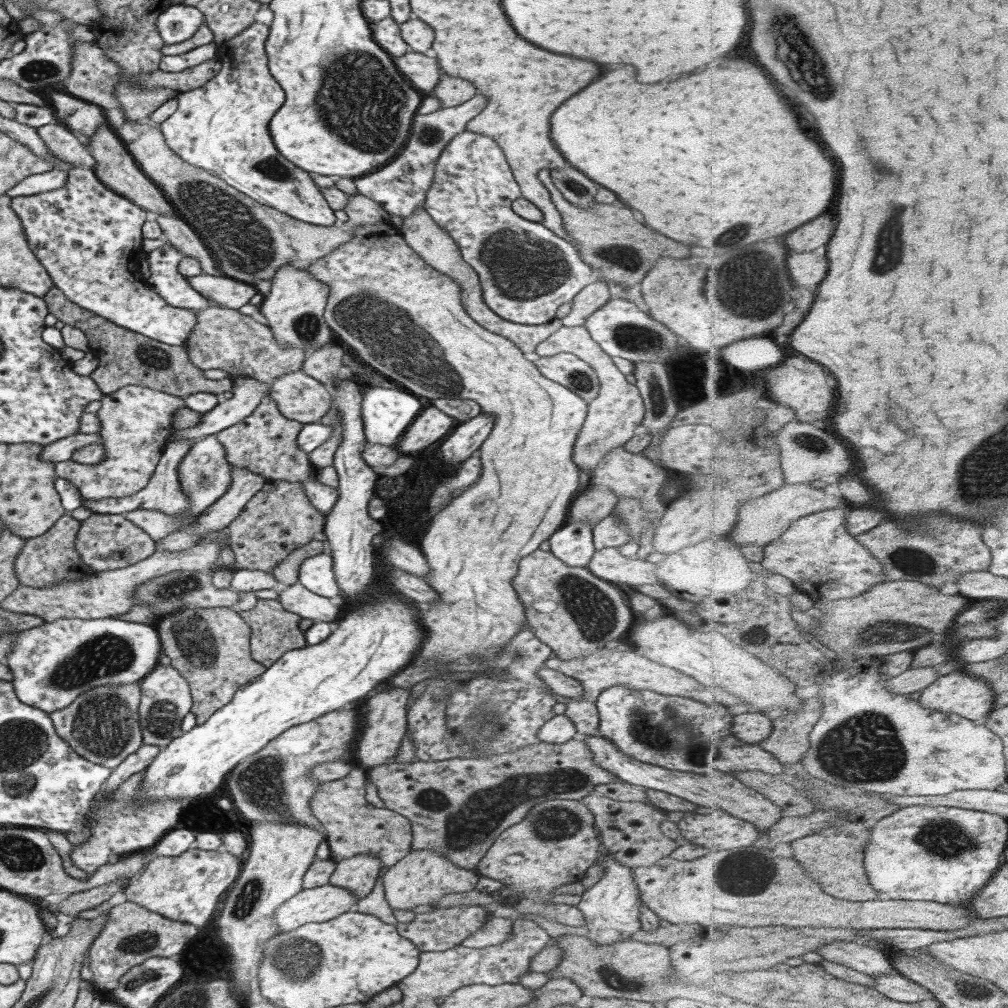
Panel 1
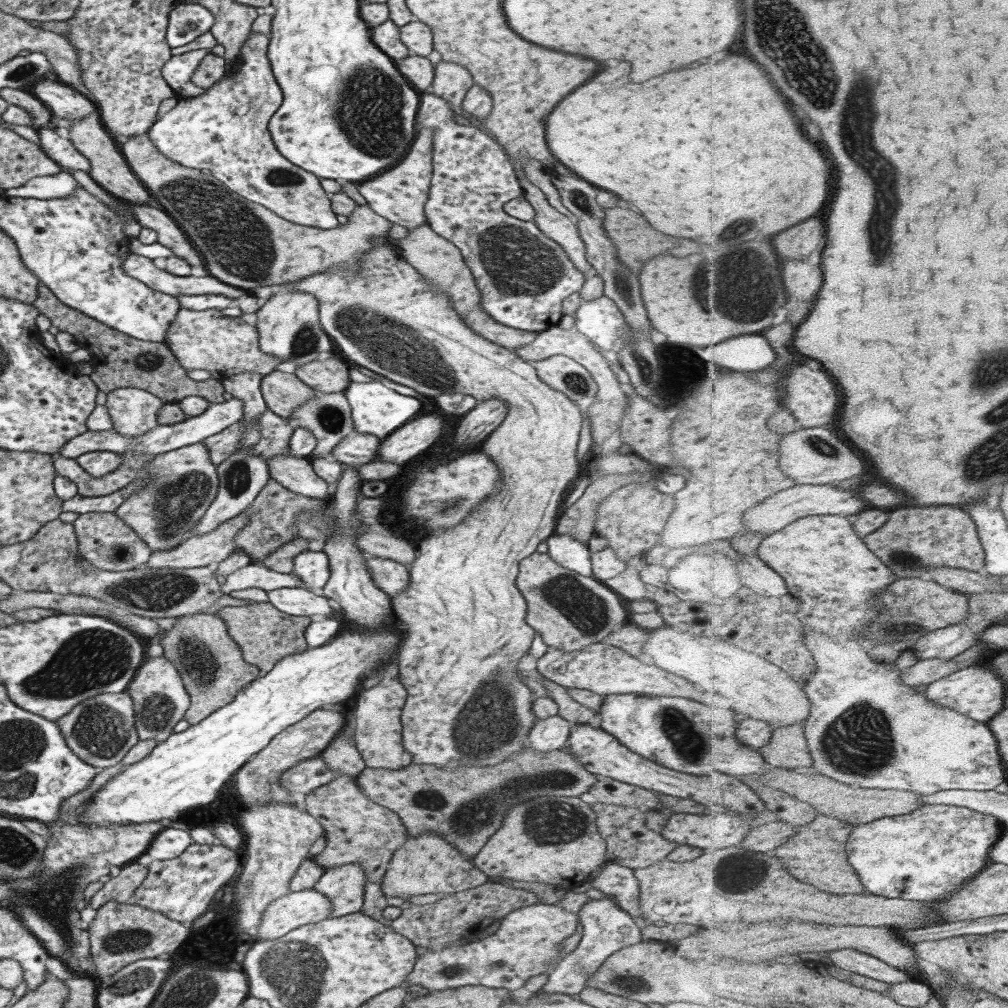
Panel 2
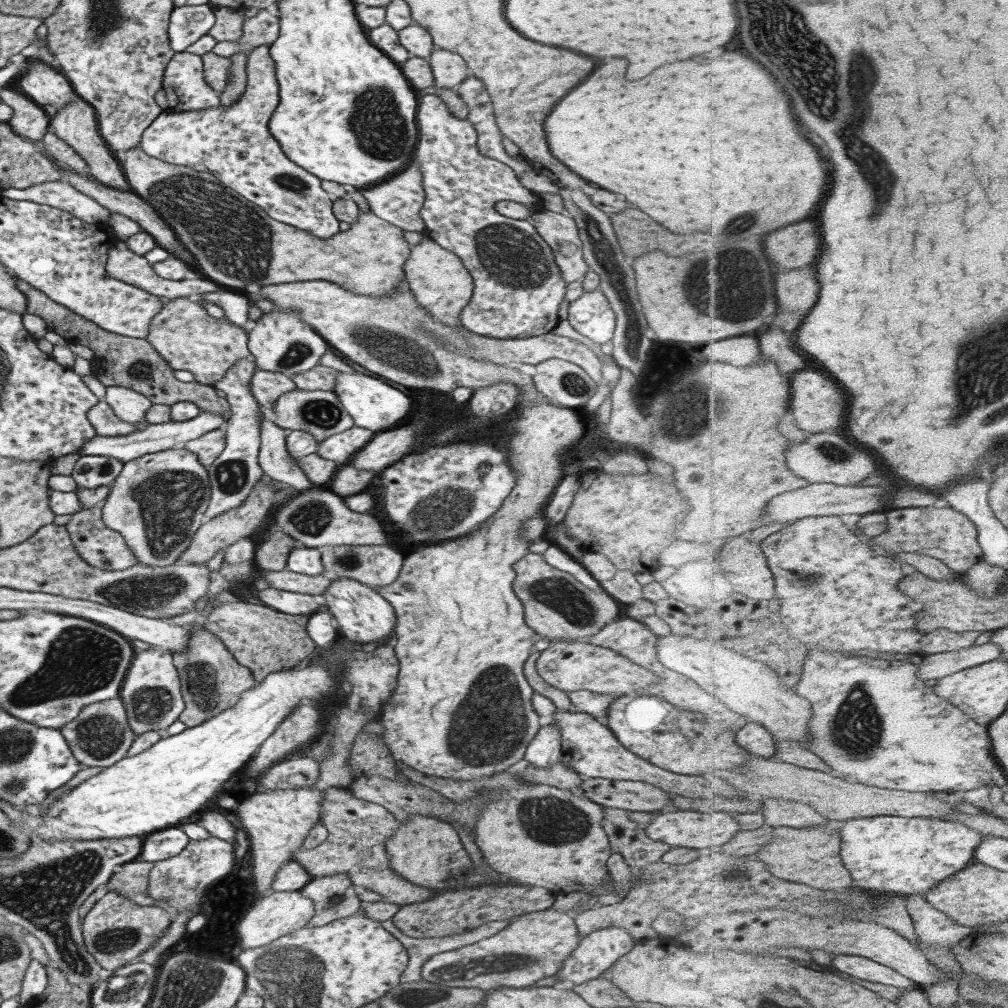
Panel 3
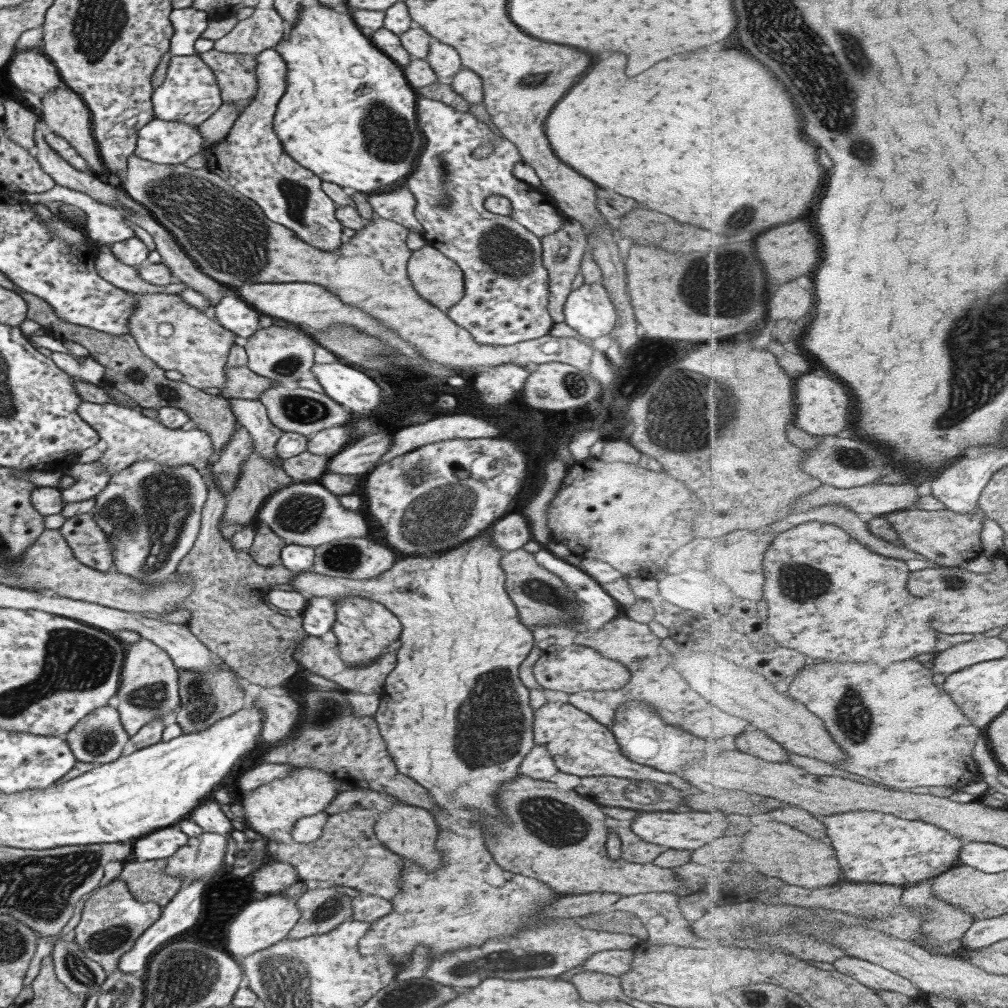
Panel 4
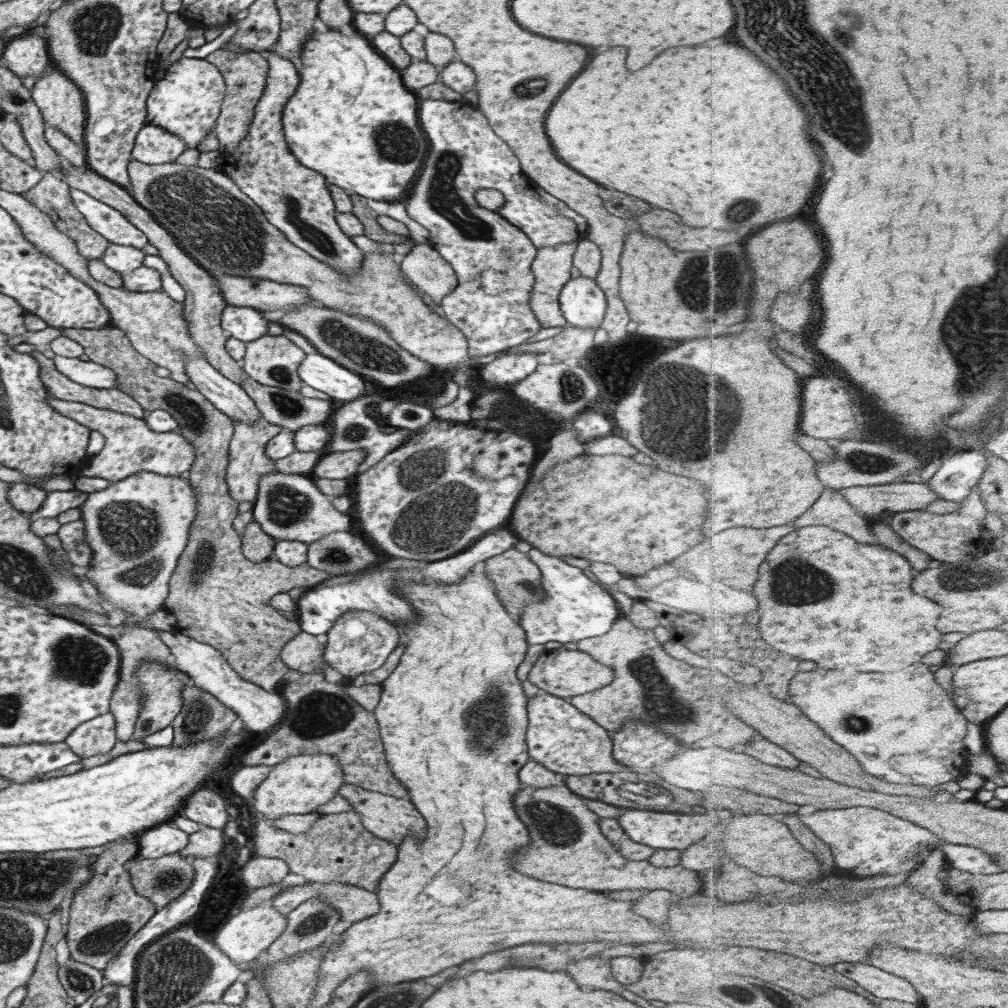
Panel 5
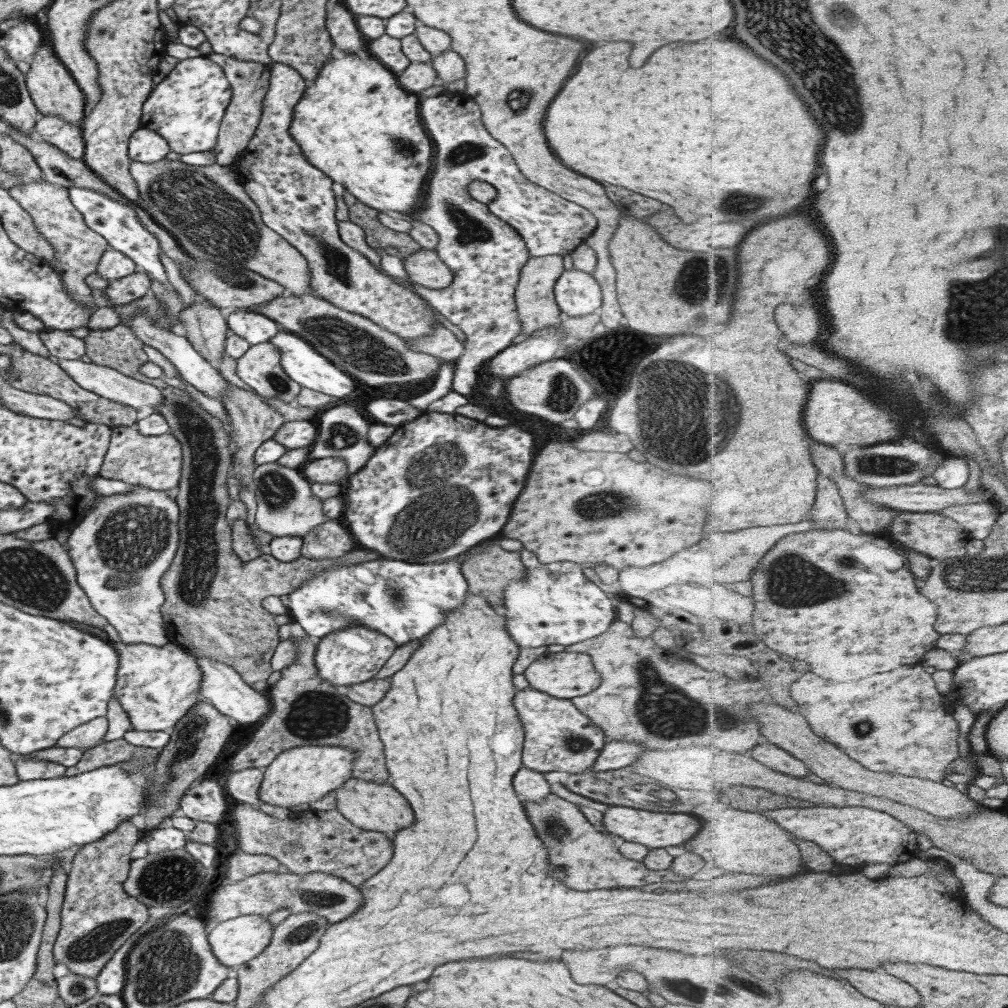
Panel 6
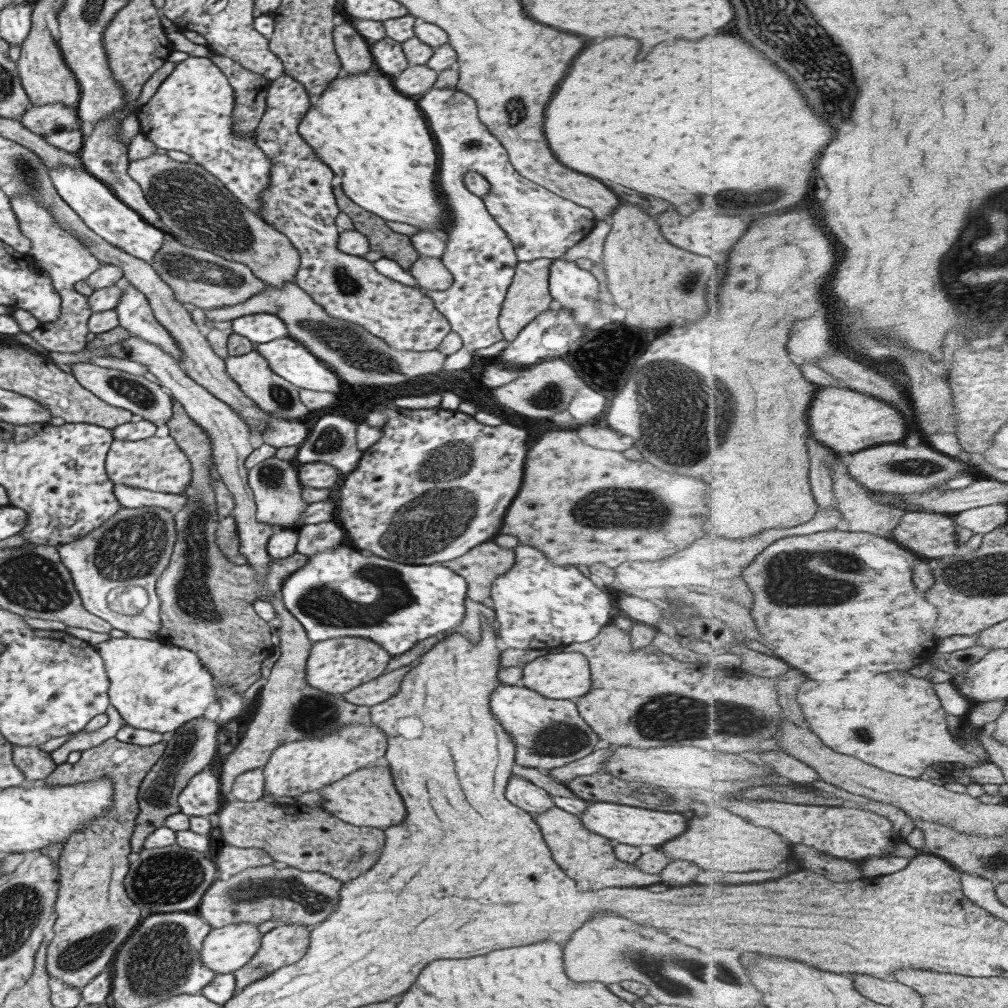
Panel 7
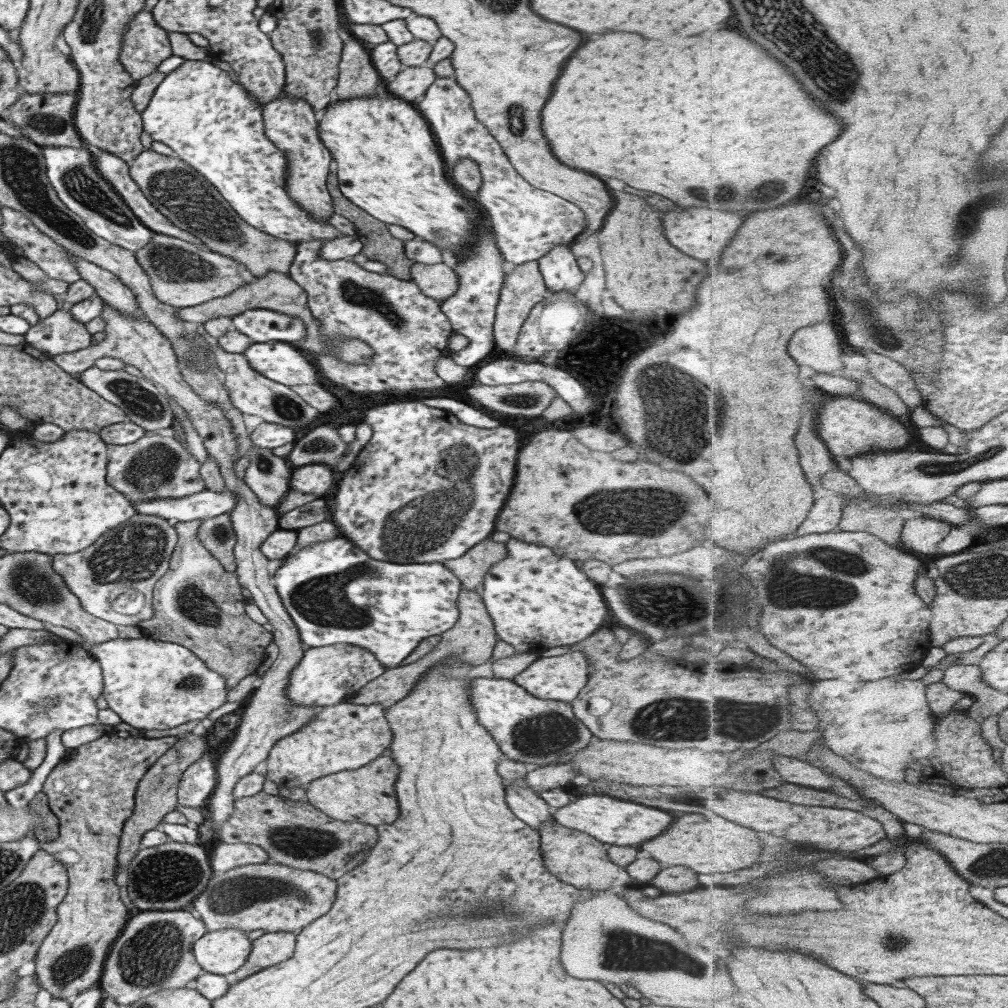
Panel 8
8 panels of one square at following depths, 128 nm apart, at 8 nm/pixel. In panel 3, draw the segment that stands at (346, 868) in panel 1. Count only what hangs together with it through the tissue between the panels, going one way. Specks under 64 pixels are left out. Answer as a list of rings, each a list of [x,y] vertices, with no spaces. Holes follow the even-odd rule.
[[[348,874],[312,878],[300,890],[306,898],[313,900],[315,908],[315,915],[306,927],[321,927],[332,921],[359,914],[362,901],[357,895],[358,890]]]

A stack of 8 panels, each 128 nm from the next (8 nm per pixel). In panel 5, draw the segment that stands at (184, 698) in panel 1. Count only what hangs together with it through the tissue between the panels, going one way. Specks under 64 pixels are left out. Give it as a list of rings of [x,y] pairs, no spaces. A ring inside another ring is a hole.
[[[140,471],[130,475],[124,480],[113,482],[111,485],[93,492],[79,506],[81,518],[85,524],[85,541],[91,548],[92,562],[86,574],[87,582],[94,586],[102,603],[110,607],[121,608],[130,612],[123,623],[123,632],[120,639],[113,640],[119,648],[121,663],[119,668],[119,683],[112,694],[109,711],[115,718],[117,740],[126,742],[133,738],[133,732],[138,715],[141,711],[140,685],[137,682],[135,670],[137,664],[145,660],[157,660],[163,664],[171,664],[171,652],[167,644],[160,639],[160,631],[139,628],[138,624],[145,621],[149,614],[164,608],[165,599],[168,595],[168,580],[175,572],[176,564],[180,555],[184,552],[191,534],[191,524],[197,513],[197,496],[188,477],[181,478],[164,476],[155,472]]]

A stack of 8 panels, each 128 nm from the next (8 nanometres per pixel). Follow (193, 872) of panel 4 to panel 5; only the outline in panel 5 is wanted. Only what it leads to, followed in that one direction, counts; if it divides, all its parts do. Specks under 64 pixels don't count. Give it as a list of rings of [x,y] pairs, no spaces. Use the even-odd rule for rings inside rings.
[[[229,819],[224,829],[210,828],[201,825],[201,829],[189,835],[188,844],[178,853],[192,861],[196,858],[210,858],[218,856],[224,844],[223,834],[228,838],[237,840],[240,846],[247,845],[249,839],[238,831],[239,823]]]

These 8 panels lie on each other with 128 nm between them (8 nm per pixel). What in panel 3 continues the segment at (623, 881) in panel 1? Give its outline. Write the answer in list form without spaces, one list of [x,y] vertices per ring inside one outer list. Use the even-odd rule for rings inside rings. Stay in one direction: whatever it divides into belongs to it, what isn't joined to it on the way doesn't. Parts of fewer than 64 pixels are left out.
[[[618,927],[603,928],[588,933],[567,956],[557,972],[559,986],[582,984],[587,980],[599,978],[604,971],[607,971],[620,957],[630,952],[640,940],[636,940],[628,931]]]

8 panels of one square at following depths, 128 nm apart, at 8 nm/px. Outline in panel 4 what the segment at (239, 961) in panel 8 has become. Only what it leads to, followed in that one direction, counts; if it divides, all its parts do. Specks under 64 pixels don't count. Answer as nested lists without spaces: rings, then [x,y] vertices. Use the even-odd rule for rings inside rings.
[[[280,894],[263,896],[252,901],[244,912],[238,914],[230,926],[230,936],[227,936],[228,954],[235,957],[249,957],[252,953],[263,951],[282,939],[286,939],[292,927],[299,921],[301,910],[297,903]]]

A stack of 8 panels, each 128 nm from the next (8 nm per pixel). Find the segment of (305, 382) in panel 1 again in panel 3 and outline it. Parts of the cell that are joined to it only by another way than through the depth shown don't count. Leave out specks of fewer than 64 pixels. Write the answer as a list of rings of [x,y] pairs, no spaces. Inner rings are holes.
[[[262,369],[254,371],[250,381],[253,397],[264,409],[273,408],[280,395],[297,389],[291,377]]]

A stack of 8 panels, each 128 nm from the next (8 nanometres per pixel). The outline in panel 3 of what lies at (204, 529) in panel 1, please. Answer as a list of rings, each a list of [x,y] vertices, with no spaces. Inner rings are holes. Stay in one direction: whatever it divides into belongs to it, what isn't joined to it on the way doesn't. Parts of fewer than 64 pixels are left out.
[[[240,359],[228,369],[222,380],[214,383],[218,390],[223,390],[230,405],[230,414],[225,422],[226,444],[222,454],[209,466],[207,471],[211,480],[211,497],[209,506],[205,510],[205,521],[214,519],[233,508],[238,508],[252,492],[257,482],[263,477],[263,470],[259,465],[261,447],[261,405],[253,397],[250,381],[254,371],[258,369],[254,361]]]

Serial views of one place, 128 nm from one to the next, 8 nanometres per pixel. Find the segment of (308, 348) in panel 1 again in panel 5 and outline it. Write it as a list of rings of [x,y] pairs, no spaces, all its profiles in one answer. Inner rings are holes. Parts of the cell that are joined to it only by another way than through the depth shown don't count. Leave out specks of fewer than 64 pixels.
[[[266,334],[246,343],[245,356],[240,365],[243,368],[243,372],[255,384],[300,391],[304,382],[299,375],[298,367],[304,357],[306,357],[306,354],[302,351],[302,348],[299,348],[284,335],[272,336]]]

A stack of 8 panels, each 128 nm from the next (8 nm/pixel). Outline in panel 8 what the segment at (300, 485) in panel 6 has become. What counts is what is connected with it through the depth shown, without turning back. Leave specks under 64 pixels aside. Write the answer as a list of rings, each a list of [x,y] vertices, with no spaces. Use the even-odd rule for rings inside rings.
[[[262,447],[250,451],[246,456],[250,462],[243,477],[245,483],[264,506],[275,509],[278,513],[277,506],[280,507],[281,501],[291,490],[292,468],[289,467],[287,458],[276,456],[271,449]]]

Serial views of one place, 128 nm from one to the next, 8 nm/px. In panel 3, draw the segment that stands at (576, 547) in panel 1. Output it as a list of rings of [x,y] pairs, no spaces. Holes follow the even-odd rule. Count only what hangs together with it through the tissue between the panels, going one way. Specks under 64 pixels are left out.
[[[551,543],[548,549],[543,553],[542,558],[544,558],[546,564],[550,564],[550,566],[556,568],[556,570],[574,576],[574,578],[578,579],[580,584],[586,588],[590,588],[590,592],[596,592],[597,590],[600,592],[603,591],[601,584],[588,573],[588,570],[579,563],[577,558],[572,558],[570,553],[562,546]]]

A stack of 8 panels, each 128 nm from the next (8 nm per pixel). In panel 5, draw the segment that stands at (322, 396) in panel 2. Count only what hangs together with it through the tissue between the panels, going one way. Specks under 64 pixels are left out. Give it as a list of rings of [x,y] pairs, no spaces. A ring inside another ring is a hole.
[[[245,378],[240,386],[252,398],[258,410],[270,424],[287,428],[293,433],[300,430],[303,426],[310,425],[326,425],[333,416],[334,406],[333,400],[314,397],[305,397],[300,391],[288,390],[280,387],[269,387],[265,384],[255,384],[251,378]]]

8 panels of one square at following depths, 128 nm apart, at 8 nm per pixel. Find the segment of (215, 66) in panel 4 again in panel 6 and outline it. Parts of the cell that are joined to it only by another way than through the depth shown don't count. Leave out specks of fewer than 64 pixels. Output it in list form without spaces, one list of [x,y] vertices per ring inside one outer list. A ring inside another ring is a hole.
[[[214,52],[208,54],[207,57],[222,67],[232,90],[231,102],[226,108],[224,118],[220,125],[215,152],[217,163],[228,167],[241,157],[259,125],[263,112],[264,98],[266,98],[269,88],[271,69],[262,63],[236,60]]]

